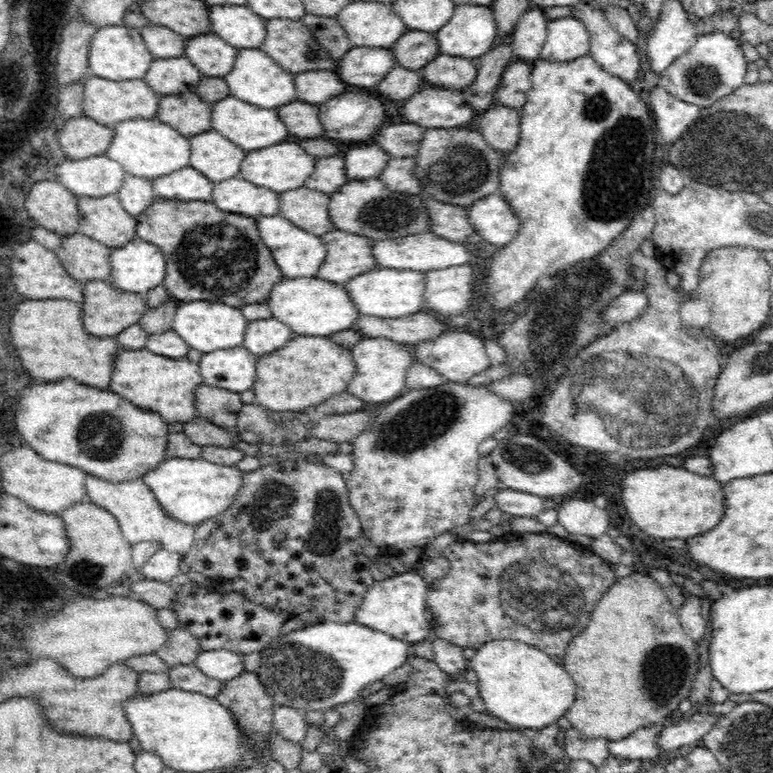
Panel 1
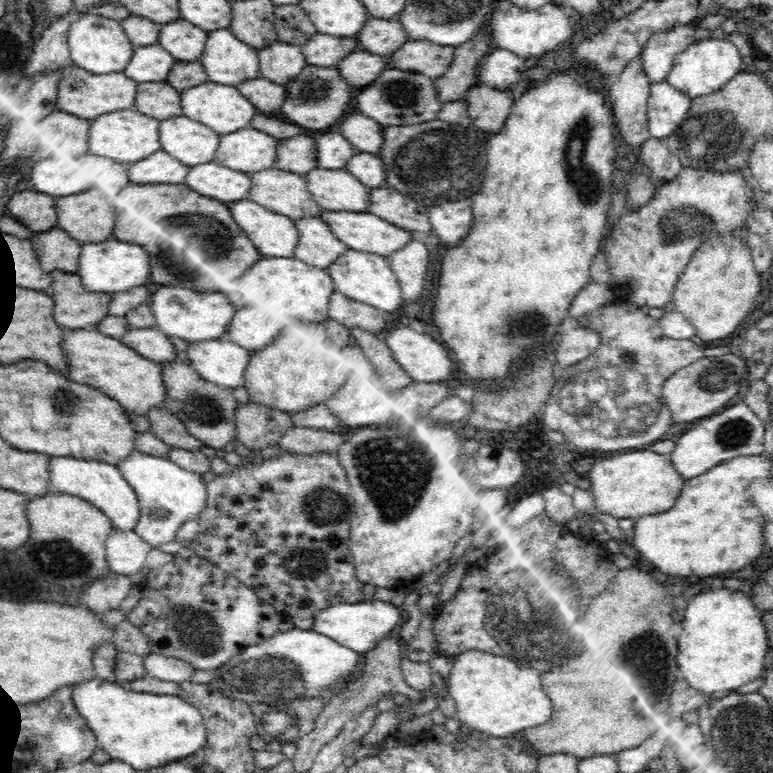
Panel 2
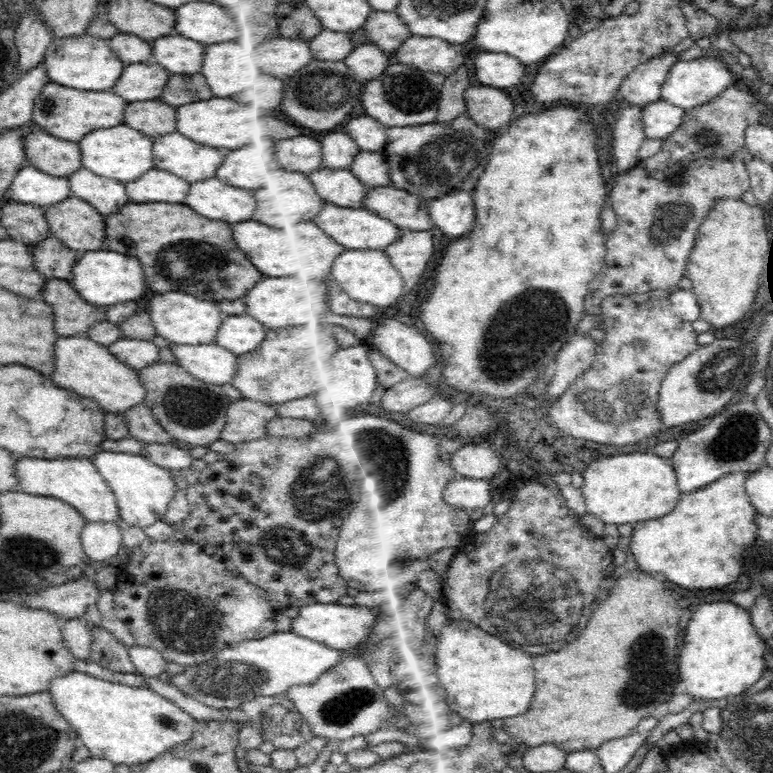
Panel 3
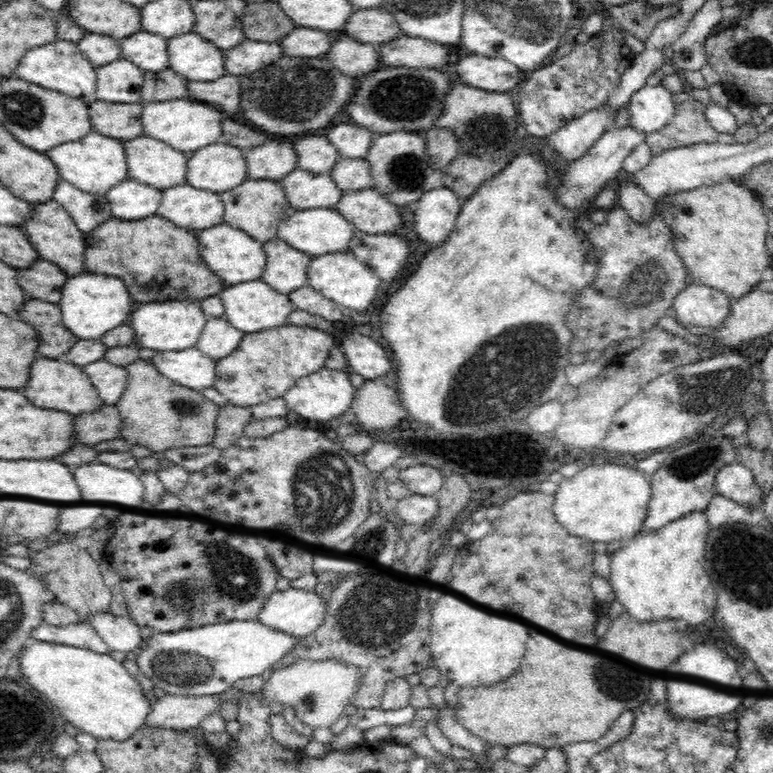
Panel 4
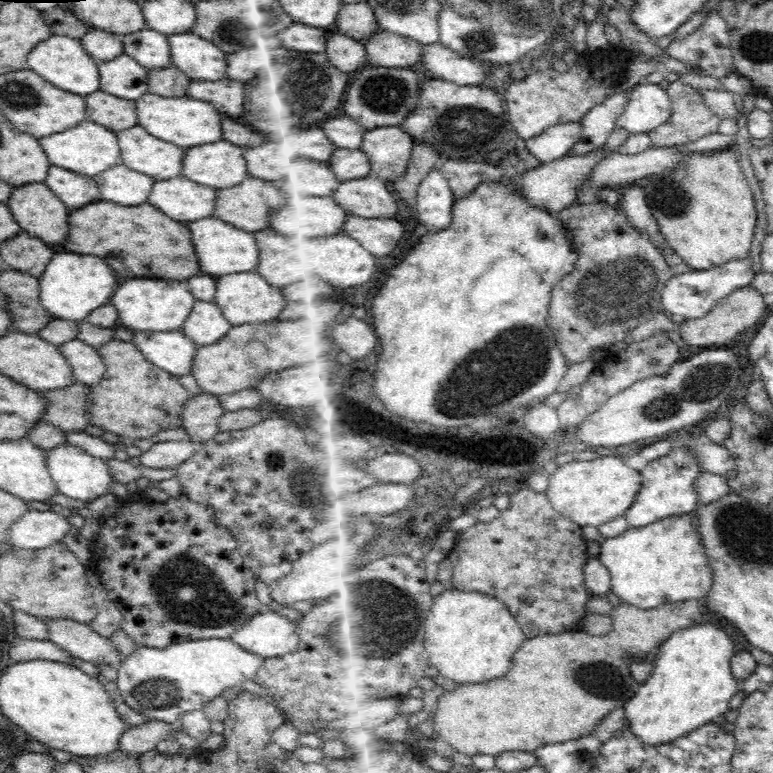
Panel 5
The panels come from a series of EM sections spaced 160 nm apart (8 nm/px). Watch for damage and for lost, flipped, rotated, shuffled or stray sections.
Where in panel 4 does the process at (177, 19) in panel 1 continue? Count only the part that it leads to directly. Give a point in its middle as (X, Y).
(94, 9)

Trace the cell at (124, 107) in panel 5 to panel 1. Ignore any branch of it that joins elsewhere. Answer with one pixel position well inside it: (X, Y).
(190, 114)

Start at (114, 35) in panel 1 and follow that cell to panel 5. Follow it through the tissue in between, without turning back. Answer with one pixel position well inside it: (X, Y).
(62, 61)

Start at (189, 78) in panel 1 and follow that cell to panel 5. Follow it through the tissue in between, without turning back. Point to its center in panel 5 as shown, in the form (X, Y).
(123, 76)

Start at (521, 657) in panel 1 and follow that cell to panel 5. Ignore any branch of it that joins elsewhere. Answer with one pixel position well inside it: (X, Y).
(470, 637)

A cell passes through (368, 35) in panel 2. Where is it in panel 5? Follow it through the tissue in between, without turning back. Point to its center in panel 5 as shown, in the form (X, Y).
(359, 22)

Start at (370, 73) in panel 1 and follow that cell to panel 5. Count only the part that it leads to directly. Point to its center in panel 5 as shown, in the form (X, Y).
(301, 38)

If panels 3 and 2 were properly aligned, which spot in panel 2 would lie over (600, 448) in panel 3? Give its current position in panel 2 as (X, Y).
(594, 450)

